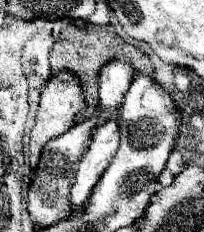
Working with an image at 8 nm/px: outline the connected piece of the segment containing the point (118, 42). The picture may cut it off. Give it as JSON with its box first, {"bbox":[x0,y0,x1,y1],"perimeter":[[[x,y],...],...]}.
{"bbox":[51,23,155,123],"perimeter":[[[85,23],[83,27],[77,27],[77,25],[67,25],[59,39],[55,41],[53,49],[51,49],[51,73],[53,75],[59,75],[61,71],[69,71],[73,73],[77,79],[79,79],[79,85],[83,89],[83,95],[85,95],[85,103],[87,107],[83,111],[79,111],[79,115],[75,115],[75,123],[81,123],[85,119],[89,119],[95,109],[97,109],[97,79],[99,79],[99,71],[105,63],[113,61],[113,59],[121,59],[125,63],[129,63],[133,67],[135,73],[143,73],[143,75],[149,75],[155,79],[155,71],[153,71],[153,65],[149,61],[149,57],[135,45],[129,45],[125,43],[111,25],[93,25],[93,23]]]}

